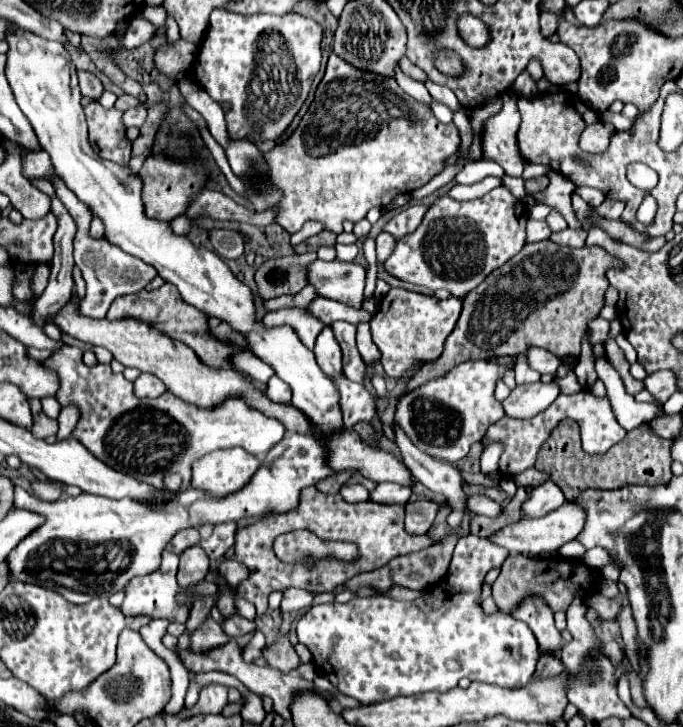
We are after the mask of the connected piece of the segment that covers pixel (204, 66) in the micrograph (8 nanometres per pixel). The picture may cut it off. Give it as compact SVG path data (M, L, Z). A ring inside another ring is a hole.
M214 11L206 35L198 45L198 53L188 73L192 81L200 85L214 101L228 103L226 129L230 139L256 141L280 141L302 103L308 97L314 75L320 71L320 41L322 27L312 19L298 13L288 15L230 15L230 11Z

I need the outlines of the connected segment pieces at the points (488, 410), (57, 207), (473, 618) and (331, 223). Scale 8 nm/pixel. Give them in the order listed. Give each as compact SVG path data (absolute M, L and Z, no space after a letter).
M468 361L454 367L448 375L428 381L418 391L410 391L396 405L392 427L406 431L408 439L434 459L456 463L470 451L472 443L482 441L486 429L504 417L502 405L494 399L494 387L512 365L496 361Z
M35 179L32 183L36 188L47 194L49 197L52 197L52 213L58 215L58 231L54 235L54 259L52 259L52 273L50 273L50 283L48 283L44 292L33 305L33 311L31 318L33 322L39 326L43 327L47 324L48 318L57 313L60 309L64 307L64 303L68 303L70 295L72 295L72 267L74 267L74 261L72 261L72 251L74 251L74 235L76 235L76 219L70 215L70 211L66 211L66 207L60 203L58 197L53 190L53 186L49 181L44 179Z
M474 535L462 537L456 543L446 577L432 585L432 589L424 589L424 595L420 599L396 601L386 595L372 595L356 597L348 603L314 605L308 609L308 613L302 615L296 625L298 641L312 653L312 665L316 667L316 673L320 669L320 675L330 679L342 695L354 697L364 705L398 695L450 691L462 677L512 689L524 687L530 681L540 657L534 633L526 627L526 623L514 619L508 613L484 613L478 603L486 573L492 567L500 567L506 557L508 551L488 543L488 539Z
M330 53L326 75L316 89L310 111L302 117L290 139L278 143L270 153L264 153L272 181L276 181L284 191L276 221L288 233L300 231L306 221L318 221L326 231L340 233L344 221L356 223L366 217L370 207L386 207L396 195L410 193L426 185L444 169L446 159L458 151L459 143L456 126L440 123L430 107L406 95L398 87L396 79L384 79L380 75L360 71Z

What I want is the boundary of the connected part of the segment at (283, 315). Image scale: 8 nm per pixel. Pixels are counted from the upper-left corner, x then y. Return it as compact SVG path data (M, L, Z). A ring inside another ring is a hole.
M300 307L268 311L264 315L264 325L280 325L280 323L294 327L296 333L300 335L300 341L308 349L314 349L314 341L320 335L320 331L324 329L324 323L320 319L316 319L314 315L308 315L308 311L300 309Z

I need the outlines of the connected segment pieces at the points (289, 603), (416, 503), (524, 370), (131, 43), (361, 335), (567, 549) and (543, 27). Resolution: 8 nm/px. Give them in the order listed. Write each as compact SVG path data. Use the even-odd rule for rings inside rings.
M288 589L284 591L284 599L282 599L282 605L280 609L282 611L298 611L298 609L304 609L312 603L316 593L312 591L306 591L306 589Z
M414 499L406 503L406 519L404 529L410 535L424 535L434 523L438 505L432 499Z
M524 355L518 357L518 365L516 365L516 385L524 385L524 383L536 383L540 381L540 373L538 371L532 371L526 361L524 361Z
M136 17L136 19L132 19L132 25L128 27L128 33L124 35L122 45L124 45L124 49L138 47L138 45L146 43L154 33L156 33L156 29L154 29L154 27L150 27L150 23L148 23L148 21L144 21L144 19Z
M366 323L358 325L358 335L356 335L356 339L358 339L358 351L360 351L362 359L364 359L364 363L366 363L368 367L372 367L374 363L378 363L378 361L380 361L380 349L378 349L376 343L372 341L372 337L370 337L370 327L368 327Z
M577 540L570 541L564 544L559 550L559 554L565 558L578 559L582 557L582 552L585 547Z
M544 11L544 13L540 15L540 33L542 33L544 37L550 37L554 31L556 31L556 15Z

